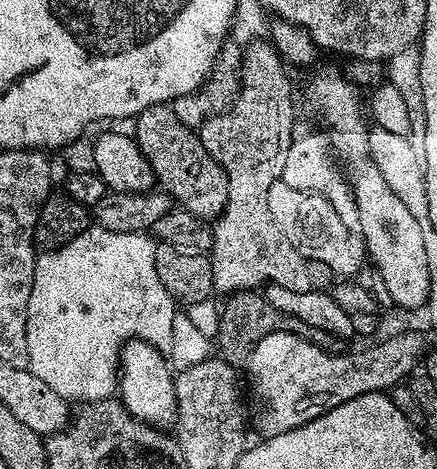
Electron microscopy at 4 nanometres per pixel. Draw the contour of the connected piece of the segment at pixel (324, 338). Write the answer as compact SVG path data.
M240 290L238 294L230 295L222 303L219 311L219 335L217 337L217 354L224 362L233 367L246 363L259 341L264 340L270 333L292 333L301 340L323 349L325 353L341 354L345 350L344 339L333 336L329 332L321 332L321 328L313 328L294 316L285 316L285 312L277 312L266 300L262 293L255 290Z

